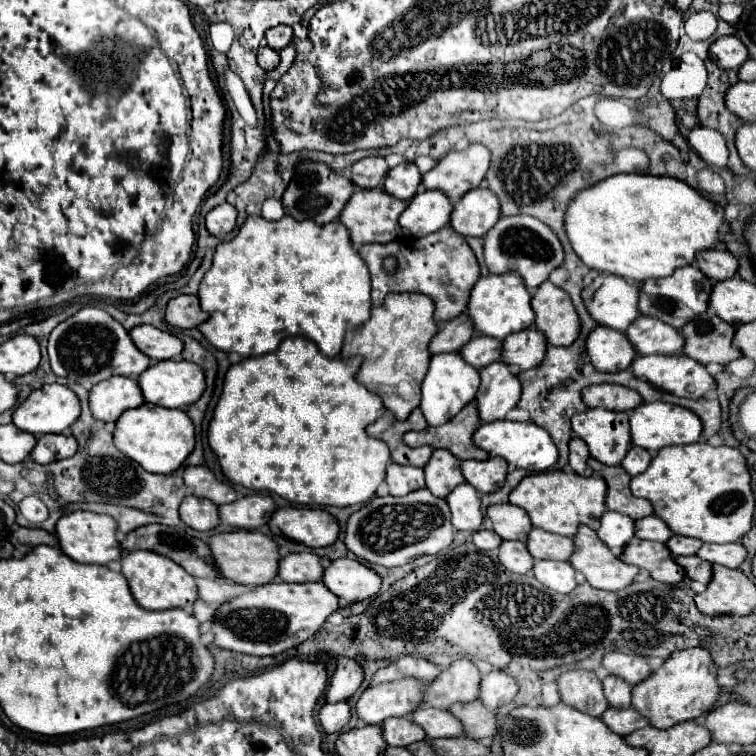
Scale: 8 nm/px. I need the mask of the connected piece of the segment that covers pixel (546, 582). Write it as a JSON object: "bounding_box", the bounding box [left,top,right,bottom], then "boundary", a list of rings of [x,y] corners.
{"bounding_box":[533,560,577,594],"boundary":[[[537,560],[533,566],[533,574],[543,586],[547,586],[559,594],[569,594],[577,586],[575,570],[569,562]]]}

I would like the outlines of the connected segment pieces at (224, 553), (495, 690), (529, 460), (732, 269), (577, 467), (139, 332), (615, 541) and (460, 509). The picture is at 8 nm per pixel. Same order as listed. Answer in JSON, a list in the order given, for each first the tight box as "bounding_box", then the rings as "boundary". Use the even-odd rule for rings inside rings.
[{"bounding_box":[209,530,277,586],"boundary":[[[237,530],[237,532],[223,532],[215,534],[209,540],[211,554],[215,554],[215,568],[219,568],[219,574],[231,582],[237,584],[247,584],[247,586],[261,586],[271,582],[277,576],[277,544],[261,534],[261,532],[251,532],[251,530]]]},{"bounding_box":[479,670,519,710],"boundary":[[[493,670],[489,676],[481,680],[479,700],[485,704],[487,710],[499,710],[501,706],[513,702],[517,694],[519,694],[517,680],[501,670]]]},{"bounding_box":[473,420,557,472],"boundary":[[[499,420],[499,422],[481,424],[473,434],[473,444],[481,450],[487,450],[489,456],[503,458],[511,468],[521,468],[529,472],[543,472],[557,462],[557,448],[551,436],[533,422]]]},{"bounding_box":[693,248,737,282],"boundary":[[[711,248],[711,252],[697,252],[693,262],[703,274],[715,282],[727,280],[737,272],[737,258],[725,248]]]},{"bounding_box":[569,438,593,476],"boundary":[[[573,438],[569,442],[569,466],[573,468],[573,472],[583,474],[583,476],[591,476],[593,470],[587,466],[587,458],[589,458],[587,444],[581,438]]]},{"bounding_box":[129,326,183,360],"boundary":[[[135,326],[129,330],[129,336],[133,338],[135,346],[147,354],[151,360],[167,360],[167,358],[175,358],[181,354],[183,350],[183,342],[169,334],[169,332],[163,332],[155,326]]]},{"bounding_box":[597,510,633,550],"boundary":[[[607,510],[601,516],[601,526],[597,530],[597,536],[607,544],[611,550],[613,548],[623,548],[631,538],[633,538],[633,520],[625,514],[611,512]]]},{"bounding_box":[445,484,483,530],"boundary":[[[471,484],[457,486],[445,500],[451,508],[451,522],[457,530],[479,530],[483,520],[481,502],[477,490]]]}]

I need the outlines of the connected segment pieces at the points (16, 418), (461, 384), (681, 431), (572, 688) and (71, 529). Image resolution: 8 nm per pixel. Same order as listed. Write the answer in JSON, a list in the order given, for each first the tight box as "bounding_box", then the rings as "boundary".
[{"bounding_box":[13,384,79,434],"boundary":[[[45,384],[19,404],[13,412],[13,422],[29,434],[59,434],[77,420],[79,412],[79,398],[73,390],[63,384]]]},{"bounding_box":[419,352,479,426],"boundary":[[[459,352],[431,356],[429,370],[427,370],[427,374],[423,378],[423,384],[421,384],[419,410],[421,410],[421,414],[423,414],[423,418],[427,420],[429,426],[445,424],[465,404],[469,404],[475,398],[477,388],[479,388],[479,372],[475,368],[471,368],[467,362],[463,362],[463,358],[459,356]]]},{"bounding_box":[629,402,701,454],"boundary":[[[649,402],[649,404],[639,404],[631,414],[629,414],[629,426],[631,426],[631,444],[647,448],[651,454],[661,450],[663,446],[671,444],[691,444],[701,438],[701,420],[695,412],[673,406],[667,402]]]},{"bounding_box":[557,670,609,718],"boundary":[[[567,670],[557,678],[561,700],[579,712],[599,718],[603,710],[609,708],[601,680],[595,672],[589,670]]]},{"bounding_box":[55,512,121,564],"boundary":[[[71,512],[59,518],[55,536],[59,538],[61,550],[81,564],[107,564],[109,560],[121,558],[121,546],[117,540],[117,528],[115,520],[105,514],[93,514],[93,512]]]}]

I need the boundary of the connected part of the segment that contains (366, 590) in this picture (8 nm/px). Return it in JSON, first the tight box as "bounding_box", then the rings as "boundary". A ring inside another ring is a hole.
{"bounding_box":[321,558,381,604],"boundary":[[[351,558],[331,562],[325,568],[321,582],[347,604],[367,600],[381,588],[381,578],[371,568]]]}

